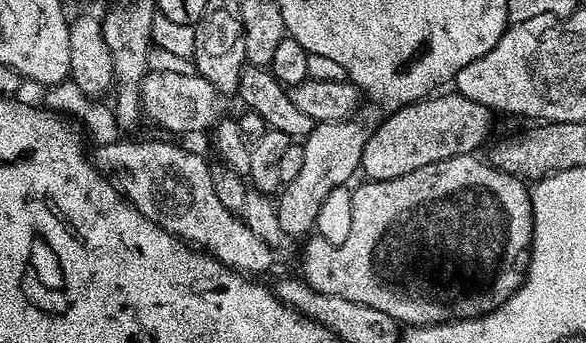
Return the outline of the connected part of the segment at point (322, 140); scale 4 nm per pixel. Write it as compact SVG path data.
M319 123L313 130L312 137L302 143L304 149L304 166L296 173L296 181L285 184L281 188L276 206L280 228L286 237L301 240L315 230L318 222L318 210L324 205L324 197L332 193L332 189L345 187L351 181L354 171L362 166L362 150L366 144L366 135L338 135L337 123Z

